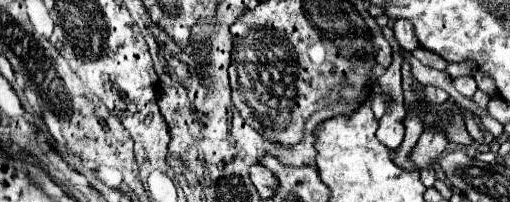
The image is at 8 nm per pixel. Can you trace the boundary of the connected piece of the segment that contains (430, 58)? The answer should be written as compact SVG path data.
M418 47L412 55L418 55L420 57L420 61L424 63L424 65L428 65L428 67L434 67L434 69L438 69L438 71L446 71L446 67L448 67L448 63L440 57L440 55L436 55L436 53L430 53L430 51L426 51L426 49L422 49L422 47Z

